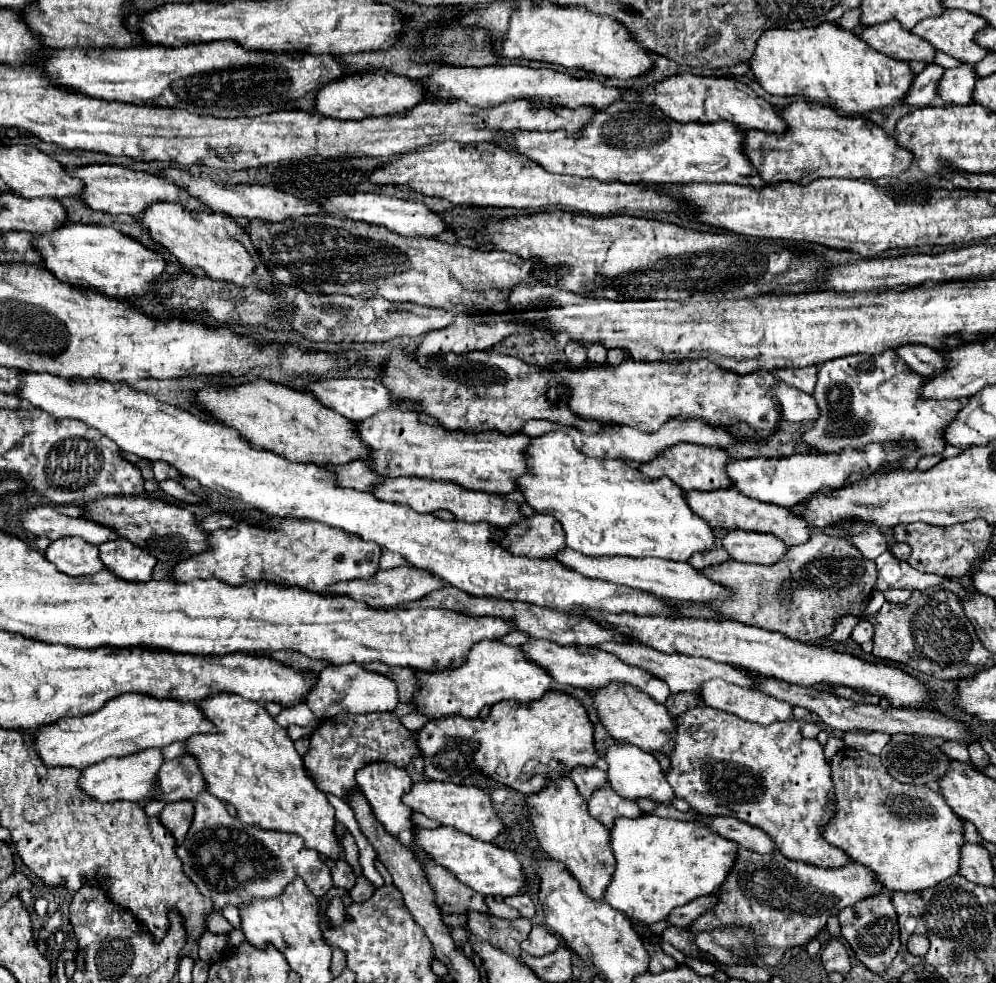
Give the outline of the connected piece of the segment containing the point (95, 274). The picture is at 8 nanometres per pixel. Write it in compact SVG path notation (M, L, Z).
M64 223L50 235L34 237L32 247L40 253L44 267L54 273L62 283L94 289L114 299L130 295L144 295L150 291L152 281L164 273L164 259L160 253L142 247L138 241L126 237L112 227Z

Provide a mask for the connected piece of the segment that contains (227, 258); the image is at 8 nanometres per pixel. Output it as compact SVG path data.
M154 203L148 209L144 209L140 223L150 233L152 241L158 247L168 249L186 271L202 267L208 277L232 281L236 285L254 283L258 289L266 289L266 285L272 285L270 271L262 263L256 263L254 257L248 253L248 249L240 241L218 237L218 233L214 233L214 223L208 217L214 217L214 213L188 211L178 203Z

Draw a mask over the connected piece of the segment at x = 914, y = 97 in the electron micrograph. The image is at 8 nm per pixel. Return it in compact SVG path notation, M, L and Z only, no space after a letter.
M926 65L924 71L914 77L914 83L902 103L910 107L928 107L930 103L936 103L938 99L936 87L938 87L938 77L942 77L942 73L944 73L944 67Z

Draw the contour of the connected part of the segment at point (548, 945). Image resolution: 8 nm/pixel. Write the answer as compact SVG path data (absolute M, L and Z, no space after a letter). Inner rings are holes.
M532 927L528 939L522 943L522 951L528 953L528 955L534 955L534 957L542 957L542 955L548 955L552 951L558 949L558 937L554 933L550 933L546 927Z

